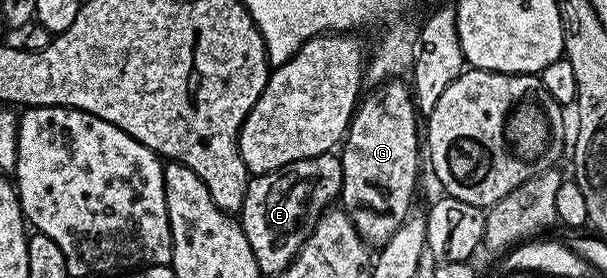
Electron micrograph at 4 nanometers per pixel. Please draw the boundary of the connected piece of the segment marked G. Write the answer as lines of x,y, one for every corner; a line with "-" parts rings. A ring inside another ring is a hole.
388,79
380,83
377,89
369,93
367,90
363,94
348,125
348,132
344,135
338,153
342,163
342,191
338,201
354,223
358,235
370,247
385,245
413,212
412,196
416,193
416,180
420,177
420,157
422,161
422,133
416,130
416,121
418,114
409,86
405,82
403,85
400,79

